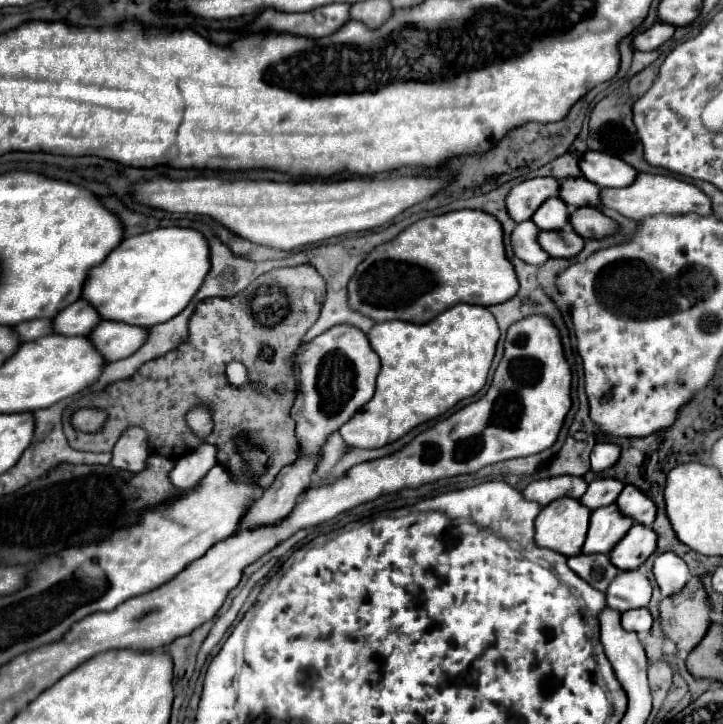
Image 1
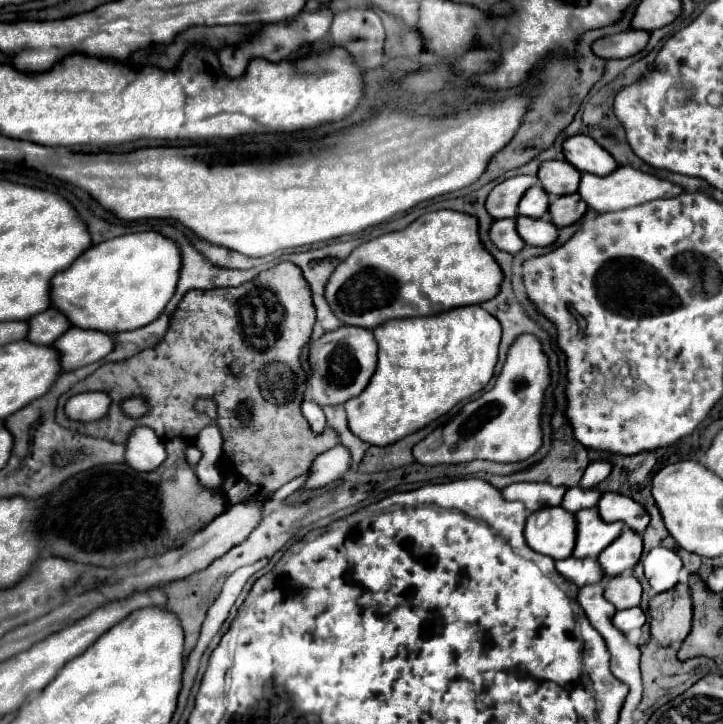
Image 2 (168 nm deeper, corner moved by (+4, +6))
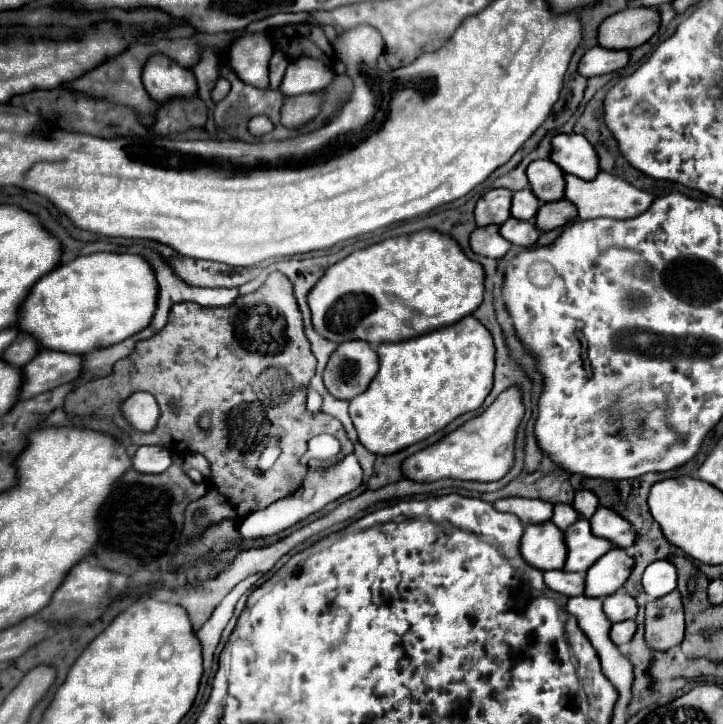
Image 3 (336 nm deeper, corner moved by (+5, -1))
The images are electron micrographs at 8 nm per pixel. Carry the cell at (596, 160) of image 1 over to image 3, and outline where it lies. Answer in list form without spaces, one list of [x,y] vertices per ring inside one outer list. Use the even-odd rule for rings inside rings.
[[[557,134],[551,140],[551,160],[567,174],[591,180],[599,174],[599,160],[595,160],[595,150],[581,134]]]

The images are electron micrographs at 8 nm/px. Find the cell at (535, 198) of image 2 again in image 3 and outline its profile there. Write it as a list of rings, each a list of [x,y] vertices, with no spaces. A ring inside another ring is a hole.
[[[529,188],[517,190],[513,194],[513,200],[515,200],[515,202],[511,202],[511,216],[513,218],[519,218],[519,220],[533,220],[535,218],[535,212],[539,210],[539,200],[535,198],[535,194]]]

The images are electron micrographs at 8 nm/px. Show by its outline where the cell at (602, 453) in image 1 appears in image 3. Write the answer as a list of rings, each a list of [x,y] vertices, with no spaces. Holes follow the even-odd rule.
[[[579,490],[579,492],[575,494],[573,508],[579,512],[579,518],[589,520],[589,518],[595,514],[597,506],[599,506],[599,504],[597,504],[597,496],[595,496],[593,492],[589,492],[589,490]]]

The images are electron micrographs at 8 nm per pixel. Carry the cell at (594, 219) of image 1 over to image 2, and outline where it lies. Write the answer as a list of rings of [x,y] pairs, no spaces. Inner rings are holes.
[[[578,193],[574,195],[564,195],[560,199],[556,199],[552,205],[550,205],[550,215],[552,215],[552,221],[554,225],[558,227],[568,227],[568,225],[574,225],[578,223],[588,211],[588,205],[582,201],[582,197]]]

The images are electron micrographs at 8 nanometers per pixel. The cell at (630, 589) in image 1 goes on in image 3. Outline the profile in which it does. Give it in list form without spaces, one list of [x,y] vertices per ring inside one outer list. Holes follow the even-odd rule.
[[[617,590],[615,594],[603,598],[603,612],[611,622],[623,622],[635,618],[637,604],[633,596],[629,596],[625,590]]]

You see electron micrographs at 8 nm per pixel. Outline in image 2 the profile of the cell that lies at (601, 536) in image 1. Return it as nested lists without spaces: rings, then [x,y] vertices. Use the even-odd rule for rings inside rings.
[[[596,507],[578,511],[576,523],[578,523],[578,535],[572,553],[574,557],[598,557],[606,549],[606,545],[610,545],[624,529],[622,521],[616,523],[602,521]]]

